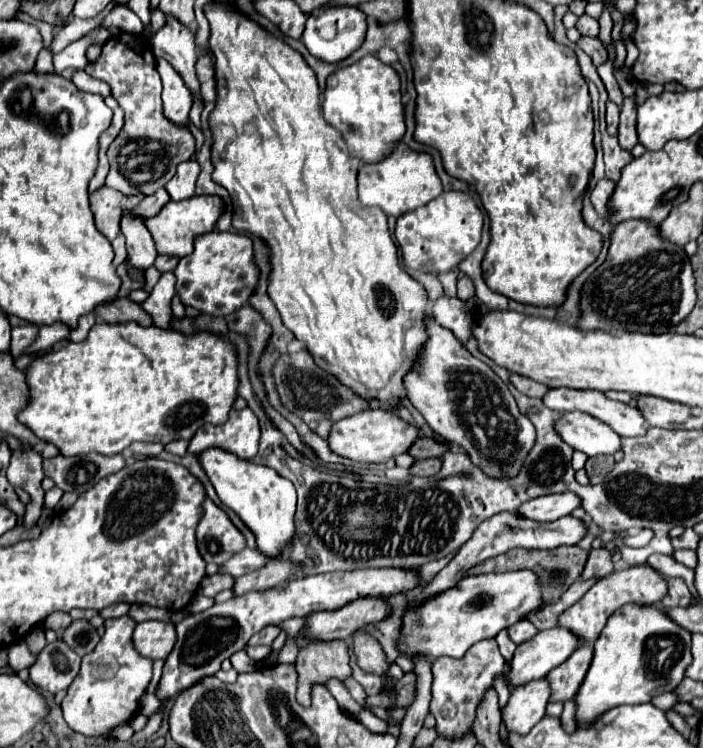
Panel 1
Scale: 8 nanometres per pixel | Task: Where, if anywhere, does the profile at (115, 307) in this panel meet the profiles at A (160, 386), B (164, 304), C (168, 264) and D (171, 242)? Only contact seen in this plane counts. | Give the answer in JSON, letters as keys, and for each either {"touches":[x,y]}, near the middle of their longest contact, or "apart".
{"A":{"touches":[125,322]},"B":{"touches":[148,313]},"C":"apart","D":"apart"}

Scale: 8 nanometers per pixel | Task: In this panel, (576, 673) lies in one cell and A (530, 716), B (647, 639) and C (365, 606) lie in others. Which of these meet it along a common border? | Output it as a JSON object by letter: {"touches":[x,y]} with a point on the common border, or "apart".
{"A":{"touches":[550,687]},"B":{"touches":[586,672]},"C":"apart"}

